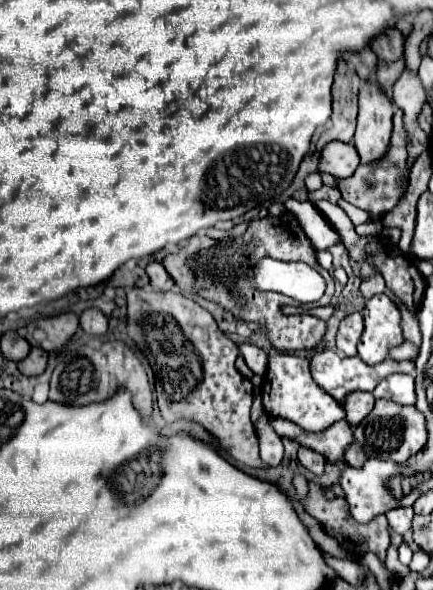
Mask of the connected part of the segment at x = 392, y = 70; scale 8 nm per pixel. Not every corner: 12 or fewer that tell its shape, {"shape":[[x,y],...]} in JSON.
{"shape":[[379,63],[377,81],[381,91],[391,99],[393,83],[401,77],[405,63],[383,67]]}

